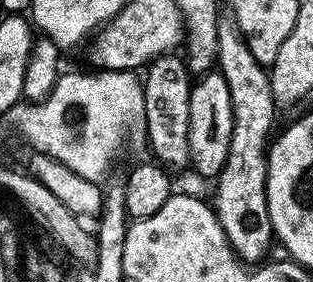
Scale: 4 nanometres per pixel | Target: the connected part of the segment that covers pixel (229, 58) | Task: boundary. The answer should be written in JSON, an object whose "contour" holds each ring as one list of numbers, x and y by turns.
{"contour":[[223,19,219,23,217,69,223,74,225,83,229,83,229,99,233,99,235,122,227,162,217,178,219,190,215,193,213,208,235,256,244,263,259,263,266,258,263,256,271,241,273,245,267,210,267,154,272,136,271,120,275,117,277,106,268,70,253,59,253,51,249,51,241,31,231,19]]}

